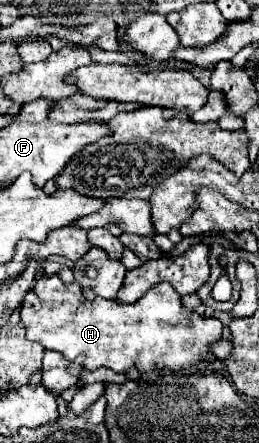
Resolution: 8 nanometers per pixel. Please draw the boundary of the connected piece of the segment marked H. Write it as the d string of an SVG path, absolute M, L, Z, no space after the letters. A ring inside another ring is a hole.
M58 275L36 281L22 303L20 323L26 327L28 339L42 343L44 349L58 351L70 361L84 355L82 367L86 371L98 367L112 371L128 371L130 367L138 367L138 371L182 371L196 365L202 357L208 357L208 345L222 335L222 323L184 309L170 283L154 285L138 303L120 305L118 301L100 297L88 301L76 281L62 283Z

